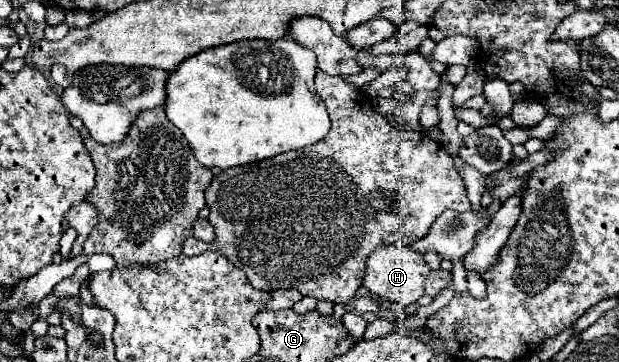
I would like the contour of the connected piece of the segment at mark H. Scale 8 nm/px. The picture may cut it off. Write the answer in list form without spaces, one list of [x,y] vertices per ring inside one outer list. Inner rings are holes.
[[[388,244],[372,252],[366,264],[366,276],[364,276],[364,288],[368,288],[372,294],[392,300],[400,306],[408,306],[424,296],[424,280],[430,274],[430,268],[422,254],[418,254],[412,244]]]

